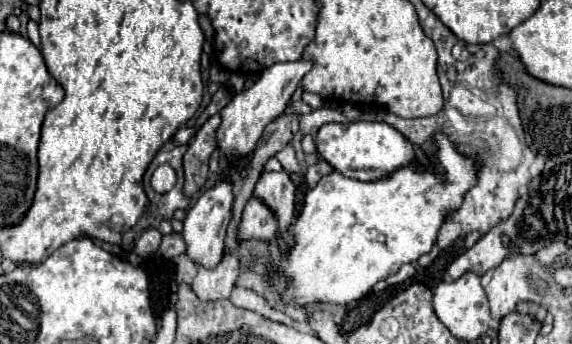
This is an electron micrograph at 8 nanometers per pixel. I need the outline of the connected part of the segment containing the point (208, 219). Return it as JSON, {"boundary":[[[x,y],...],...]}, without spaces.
{"boundary":[[[220,182],[214,188],[210,188],[208,192],[204,192],[198,198],[198,202],[188,210],[188,214],[184,218],[182,238],[186,242],[186,256],[192,262],[196,262],[204,268],[218,266],[218,262],[222,260],[222,252],[224,252],[226,226],[228,226],[230,216],[232,216],[232,202],[234,202],[232,184],[230,182]]]}

